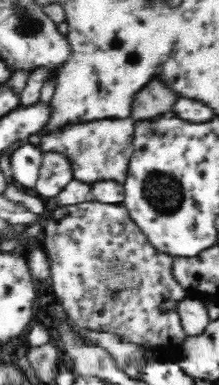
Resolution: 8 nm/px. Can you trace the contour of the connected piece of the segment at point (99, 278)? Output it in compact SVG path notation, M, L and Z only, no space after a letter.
M89 199L77 205L59 206L52 213L53 217L47 221L40 236L40 246L50 264L55 297L61 301L77 329L117 335L125 343L141 345L153 354L153 359L159 361L178 359L188 337L181 316L173 309L165 311L160 308L166 300L177 302L189 296L189 292L173 276L175 258L150 243L129 216L124 202L112 204Z

